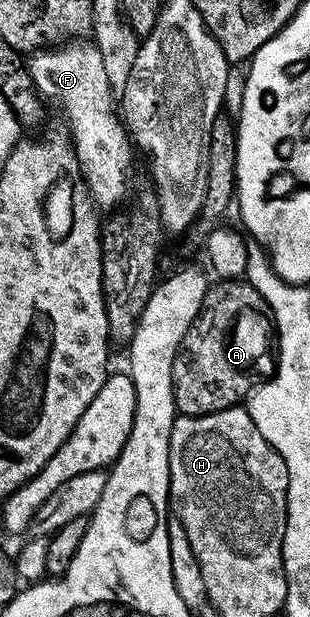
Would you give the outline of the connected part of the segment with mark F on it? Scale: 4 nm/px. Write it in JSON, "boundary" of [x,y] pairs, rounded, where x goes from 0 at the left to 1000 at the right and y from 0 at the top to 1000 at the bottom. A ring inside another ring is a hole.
{"boundary":[[[258,68],[223,71],[232,73],[200,71],[171,76],[181,78],[174,81],[135,78],[113,83],[90,94],[97,97],[87,96],[84,109],[132,160],[165,173],[171,170],[187,175],[219,191],[219,204],[232,217],[226,227],[235,246],[245,250],[248,274],[255,284],[265,282],[261,290],[284,301],[287,318],[300,329],[326,339],[361,335],[361,339],[371,339],[381,334],[374,331],[406,311],[413,279],[426,266],[426,246],[432,248],[426,227],[397,203],[390,190],[377,185],[368,144],[348,133],[319,79],[290,71],[284,76],[265,75]]]}

